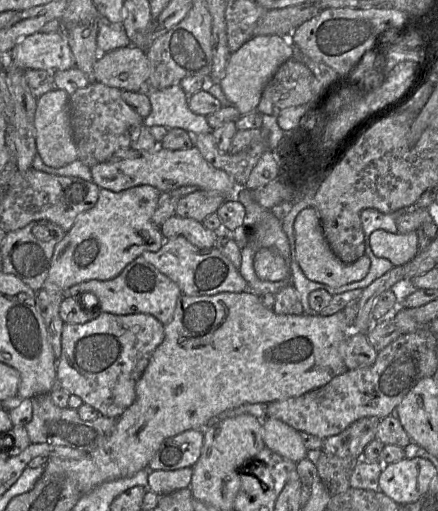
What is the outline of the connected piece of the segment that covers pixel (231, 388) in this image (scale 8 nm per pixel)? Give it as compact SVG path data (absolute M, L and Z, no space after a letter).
M250 291L240 293L223 292L211 296L199 297L181 295L177 300L173 319L164 327L163 342L153 352L145 371L136 384L136 399L134 403L117 418L116 428L111 436L102 445L87 452L86 456L82 459L50 457L44 466L44 475L67 473L76 479L82 495L90 492L104 482L131 477L138 471L149 466L151 459L166 439L191 429L203 430L207 427L207 422L213 416L218 415L221 412L244 404L268 404L274 401L283 401L291 397L299 397L309 391L326 385L334 377L347 372L348 369L340 354L340 345L344 342L347 336L348 331L346 329L346 320L343 314L343 309L329 317L323 317L320 315L310 316L305 314L297 316L277 315L274 313L273 309L268 309L262 304L260 296L257 296Z

